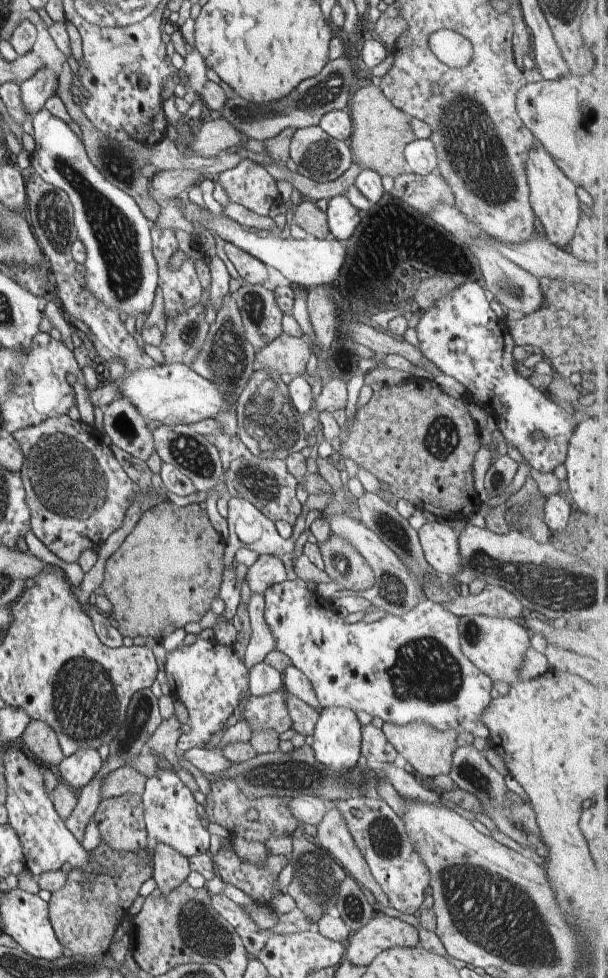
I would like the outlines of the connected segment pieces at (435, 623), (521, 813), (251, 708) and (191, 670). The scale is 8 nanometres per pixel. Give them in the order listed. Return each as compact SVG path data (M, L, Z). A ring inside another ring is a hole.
M296 578L295 580L285 580L281 583L273 584L266 589L264 593L265 611L264 620L276 640L276 650L283 652L288 658L290 658L292 665L298 670L302 671L302 674L306 675L306 678L310 680L314 692L318 698L318 702L322 708L324 707L344 707L352 710L352 712L367 712L370 716L378 716L380 720L385 722L392 722L398 726L404 726L408 722L414 722L414 720L424 720L428 722L430 726L434 726L436 730L442 730L446 732L450 728L454 729L456 734L461 732L470 732L474 737L488 738L490 732L484 722L482 722L482 714L486 712L486 708L490 706L490 690L492 690L492 681L484 672L480 672L474 663L466 658L462 648L460 646L460 617L454 616L452 612L448 612L443 605L434 603L427 599L421 602L418 606L414 606L408 614L401 614L400 616L394 616L393 614L387 614L381 620L376 620L372 623L366 623L363 620L356 623L347 623L344 619L337 616L334 609L331 608L330 599L324 598L321 594L318 594L314 590L310 590L307 586L307 582Z
M466 745L457 747L452 756L452 768L450 768L449 776L457 786L473 794L475 798L480 800L488 815L498 827L500 832L510 836L514 842L518 842L522 848L526 850L537 850L542 843L540 838L540 828L536 824L536 814L532 810L531 804L512 804L506 796L506 782L504 776L495 770L490 762L484 756L484 752L478 751L474 745Z
M281 687L264 696L250 697L241 720L248 723L252 732L256 730L274 730L281 734L292 726L292 718L286 706L287 691Z
M199 638L190 645L180 644L175 650L167 653L165 663L166 678L170 684L171 694L174 694L188 710L190 732L183 734L177 742L177 750L183 754L194 747L204 747L208 744L208 740L222 730L222 726L226 724L228 716L232 715L234 710L238 708L242 696L251 694L249 689L249 670L244 662L238 658L234 647L224 646L216 640L206 640Z

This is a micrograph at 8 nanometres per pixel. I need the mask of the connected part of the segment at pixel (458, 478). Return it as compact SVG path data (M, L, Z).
M412 376L401 386L384 384L357 412L352 428L340 446L339 454L344 459L351 458L358 467L372 472L392 494L412 502L422 512L434 514L437 520L449 523L468 520L478 510L482 501L474 488L472 472L474 456L481 446L480 428L470 416L466 400L449 396L434 380Z

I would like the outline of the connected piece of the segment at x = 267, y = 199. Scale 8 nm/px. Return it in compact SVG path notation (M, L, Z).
M242 159L230 170L215 178L226 190L228 198L260 216L268 216L272 204L280 202L276 181L263 165Z

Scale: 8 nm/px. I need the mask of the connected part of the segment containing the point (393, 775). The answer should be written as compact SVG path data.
M383 763L379 767L385 771L386 780L394 786L404 800L414 800L414 802L418 800L418 802L446 808L446 805L441 803L441 796L431 789L424 788L414 776L415 774L407 773L405 769L399 768L394 763Z

